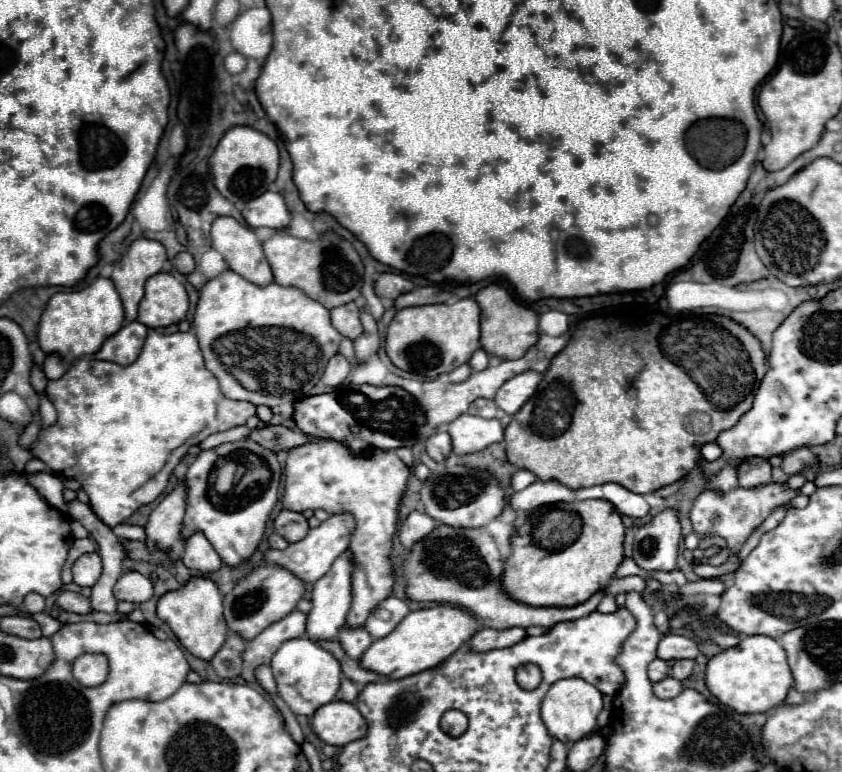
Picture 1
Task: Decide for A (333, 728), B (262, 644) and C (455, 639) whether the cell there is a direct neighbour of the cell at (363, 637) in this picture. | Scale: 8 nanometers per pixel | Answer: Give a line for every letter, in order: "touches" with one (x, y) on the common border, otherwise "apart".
A: apart
B: apart
C: touches (365, 649)

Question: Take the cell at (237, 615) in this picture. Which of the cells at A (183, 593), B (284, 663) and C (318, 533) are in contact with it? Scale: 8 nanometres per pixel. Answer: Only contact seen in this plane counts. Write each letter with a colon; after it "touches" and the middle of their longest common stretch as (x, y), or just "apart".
A: touches (224, 616)
B: apart
C: touches (289, 570)

